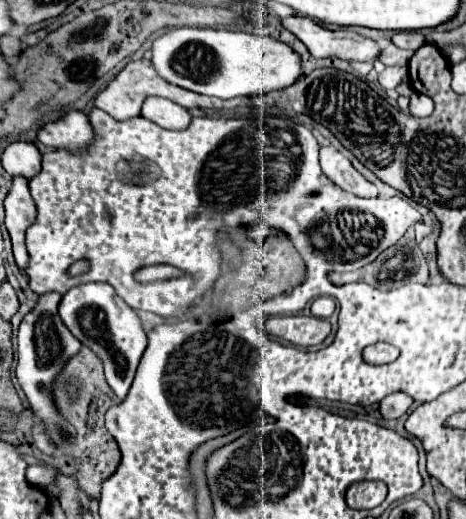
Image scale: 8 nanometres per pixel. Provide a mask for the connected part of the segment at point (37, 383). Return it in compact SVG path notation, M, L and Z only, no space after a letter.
M58 293L40 295L38 305L22 319L20 331L18 331L16 377L18 377L18 383L20 383L22 391L28 397L30 409L44 423L44 431L46 431L48 439L56 447L68 447L76 441L76 431L74 431L74 425L68 423L62 417L62 413L58 411L58 407L54 403L52 385L54 385L54 379L58 377L58 373L64 369L66 359L74 357L80 351L82 343L78 339L74 339L74 335L70 335L70 331L66 331L66 325L58 317L58 303L60 303Z

